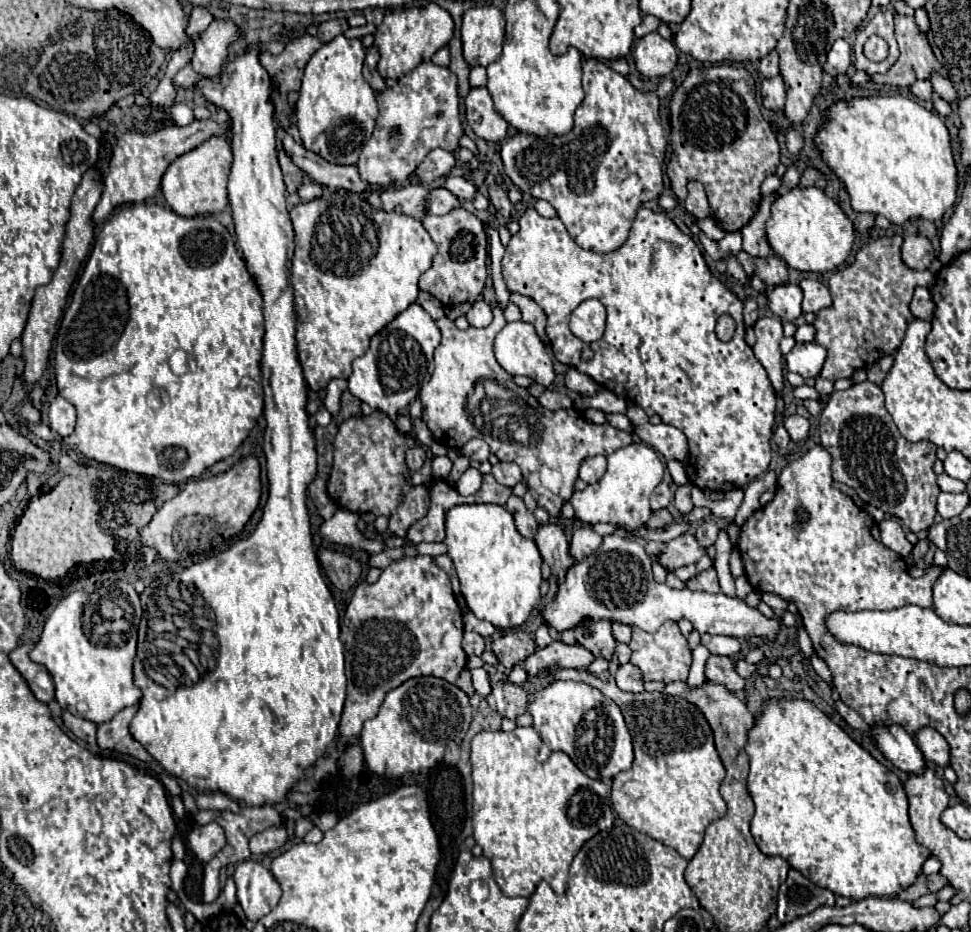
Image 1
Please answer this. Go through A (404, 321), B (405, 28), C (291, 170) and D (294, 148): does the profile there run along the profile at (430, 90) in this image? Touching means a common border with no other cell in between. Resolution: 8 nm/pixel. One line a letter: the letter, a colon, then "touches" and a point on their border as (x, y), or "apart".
A: apart
B: touches (414, 68)
C: apart
D: touches (361, 177)

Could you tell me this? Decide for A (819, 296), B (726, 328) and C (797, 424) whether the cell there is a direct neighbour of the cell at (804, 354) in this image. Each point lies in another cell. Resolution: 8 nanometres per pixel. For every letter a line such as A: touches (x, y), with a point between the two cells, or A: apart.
A: apart
B: apart
C: apart

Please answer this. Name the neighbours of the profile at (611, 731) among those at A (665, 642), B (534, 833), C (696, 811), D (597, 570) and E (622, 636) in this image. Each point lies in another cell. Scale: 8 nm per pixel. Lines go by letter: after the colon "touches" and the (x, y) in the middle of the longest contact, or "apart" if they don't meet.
A: apart
B: touches (565, 754)
C: touches (619, 710)
D: apart
E: apart

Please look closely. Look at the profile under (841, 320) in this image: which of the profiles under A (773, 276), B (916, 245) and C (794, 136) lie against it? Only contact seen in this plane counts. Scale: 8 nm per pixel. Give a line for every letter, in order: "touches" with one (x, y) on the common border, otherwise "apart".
A: apart
B: touches (905, 263)
C: apart

